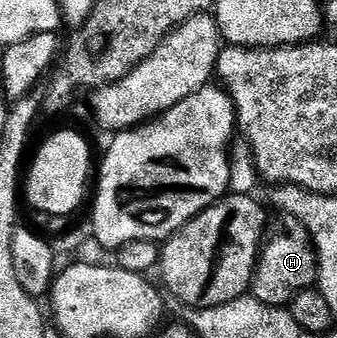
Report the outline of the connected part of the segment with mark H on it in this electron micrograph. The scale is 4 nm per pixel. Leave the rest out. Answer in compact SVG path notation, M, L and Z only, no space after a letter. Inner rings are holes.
M282 212L277 215L279 218L272 222L272 229L265 239L264 245L258 256L258 264L254 267L254 285L252 287L252 297L260 300L269 306L279 308L285 307L297 294L311 289L318 280L318 250L314 246L312 236L296 216Z

